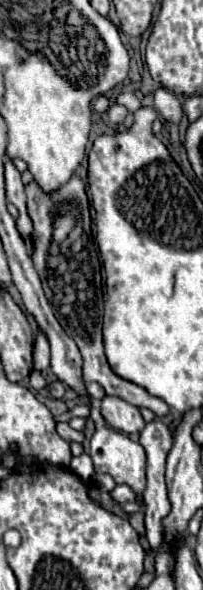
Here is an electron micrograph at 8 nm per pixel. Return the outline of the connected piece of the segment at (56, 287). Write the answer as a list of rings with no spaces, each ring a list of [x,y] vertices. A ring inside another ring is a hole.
[[[75,174],[57,194],[43,194],[35,182],[27,184],[27,208],[33,220],[33,262],[41,276],[41,284],[45,296],[55,306],[55,316],[67,336],[75,340],[83,356],[83,380],[99,382],[109,396],[119,396],[125,402],[137,408],[149,408],[159,418],[169,414],[169,406],[165,400],[151,396],[141,386],[127,382],[111,372],[107,358],[103,354],[101,340],[101,324],[103,324],[103,288],[101,288],[101,264],[97,246],[91,238],[91,216],[89,216],[89,200],[85,194],[85,186],[81,178]],[[57,218],[63,218],[63,236],[53,236]]]

